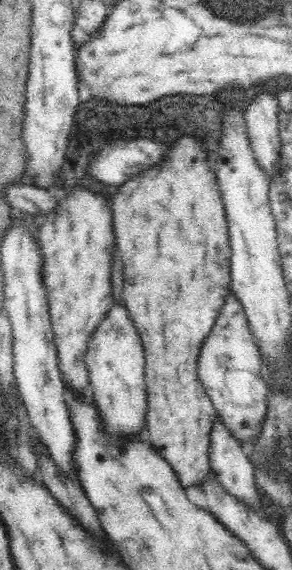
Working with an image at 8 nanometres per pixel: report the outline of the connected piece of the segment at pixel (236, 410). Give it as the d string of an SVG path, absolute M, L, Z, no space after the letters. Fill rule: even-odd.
M231 290L225 296L220 314L204 340L197 363L199 381L212 401L217 416L222 419L224 427L241 444L248 444L254 438L258 438L265 422L269 388L262 372L259 345L256 344L249 328L244 307Z

